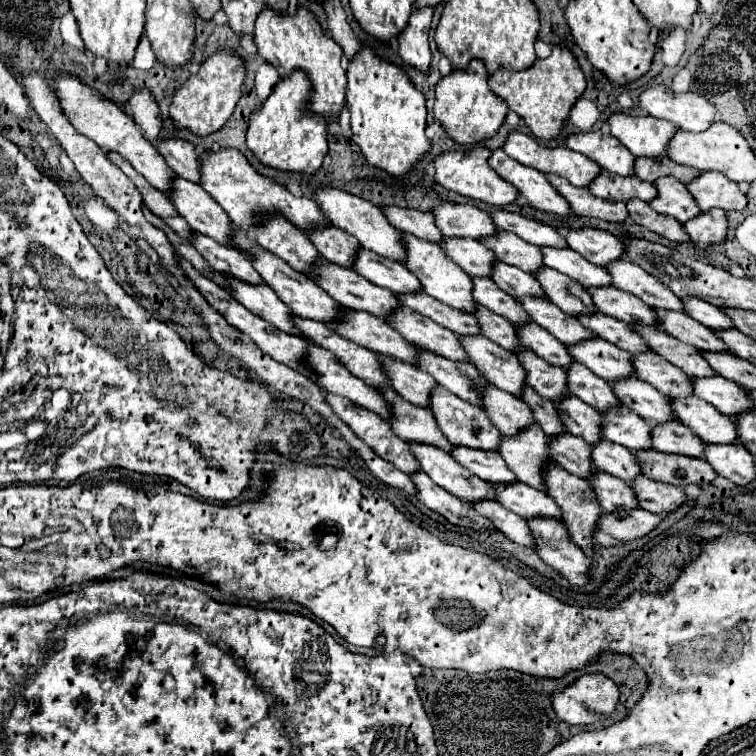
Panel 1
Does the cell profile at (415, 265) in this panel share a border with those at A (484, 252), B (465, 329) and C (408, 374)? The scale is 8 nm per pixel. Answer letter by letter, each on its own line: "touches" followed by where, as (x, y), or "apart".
A: touches (454, 261)
B: touches (446, 303)
C: apart

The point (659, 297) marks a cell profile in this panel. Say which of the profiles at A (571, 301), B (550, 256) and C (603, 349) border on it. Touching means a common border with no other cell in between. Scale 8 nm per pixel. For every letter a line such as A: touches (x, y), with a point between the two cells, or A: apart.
A: apart
B: touches (609, 275)
C: apart

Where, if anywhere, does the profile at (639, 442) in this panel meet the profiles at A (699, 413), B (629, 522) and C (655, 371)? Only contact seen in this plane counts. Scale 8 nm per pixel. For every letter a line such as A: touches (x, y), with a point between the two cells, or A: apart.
A: apart
B: apart
C: apart

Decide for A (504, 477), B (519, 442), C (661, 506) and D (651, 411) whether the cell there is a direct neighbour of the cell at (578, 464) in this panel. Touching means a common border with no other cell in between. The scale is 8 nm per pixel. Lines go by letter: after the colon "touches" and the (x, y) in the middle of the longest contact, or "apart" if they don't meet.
A: apart
B: touches (548, 451)
C: apart
D: apart

